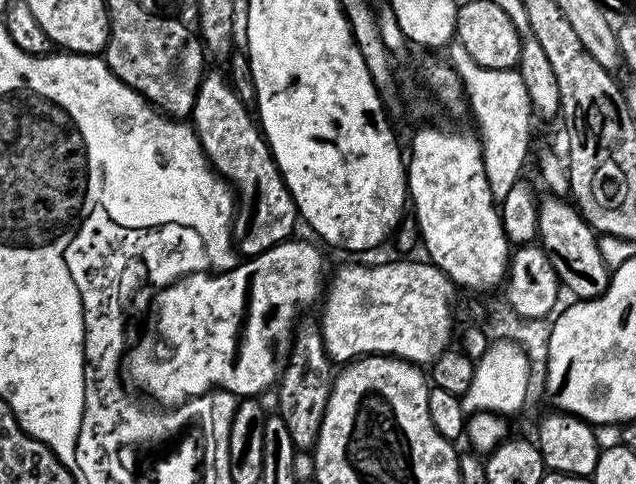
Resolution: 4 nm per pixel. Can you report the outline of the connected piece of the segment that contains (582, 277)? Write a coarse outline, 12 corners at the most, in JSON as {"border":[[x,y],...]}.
{"border":[[565,199],[539,201],[559,283],[599,298],[611,273],[596,232]]}

